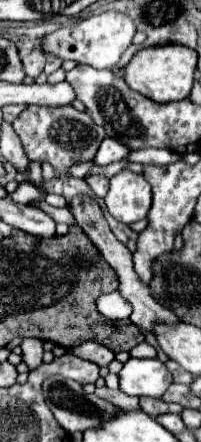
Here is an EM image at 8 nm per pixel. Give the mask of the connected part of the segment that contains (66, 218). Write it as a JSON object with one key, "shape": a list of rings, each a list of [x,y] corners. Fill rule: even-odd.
{"shape":[[[40,200],[40,203],[42,203],[42,205],[38,205],[38,207],[44,209],[48,215],[52,215],[56,223],[66,223],[66,225],[70,225],[70,227],[76,225],[76,219],[74,219],[74,215],[70,213],[70,209],[66,209],[66,207],[64,207],[64,209],[56,209],[56,207],[46,203],[45,200]]]}

